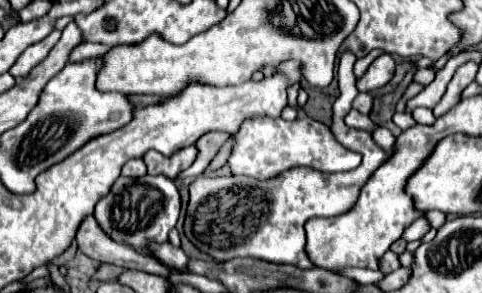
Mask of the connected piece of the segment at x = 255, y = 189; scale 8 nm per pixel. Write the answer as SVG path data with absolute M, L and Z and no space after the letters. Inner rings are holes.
M344 52L338 66L340 96L334 102L334 122L332 132L346 148L352 148L362 154L362 164L354 172L324 174L312 168L292 168L270 180L252 180L244 176L200 176L190 184L190 202L184 220L186 238L204 254L210 254L214 260L224 262L234 256L250 256L274 264L294 264L298 268L310 268L312 262L304 252L304 222L314 216L340 216L348 212L352 202L370 178L370 174L388 158L388 154L378 148L372 140L372 134L358 128L348 128L342 120L342 114L352 108L352 100L358 96L356 76L354 76L356 56ZM224 224L228 230L224 230Z

